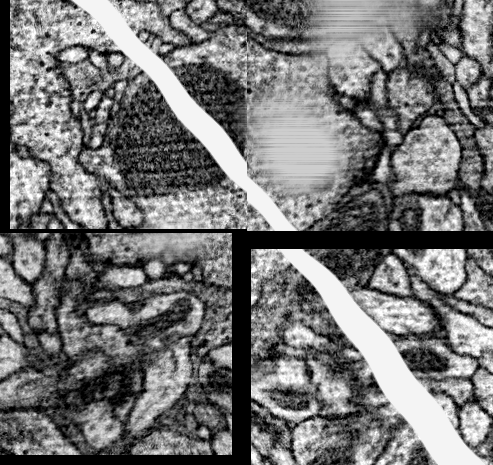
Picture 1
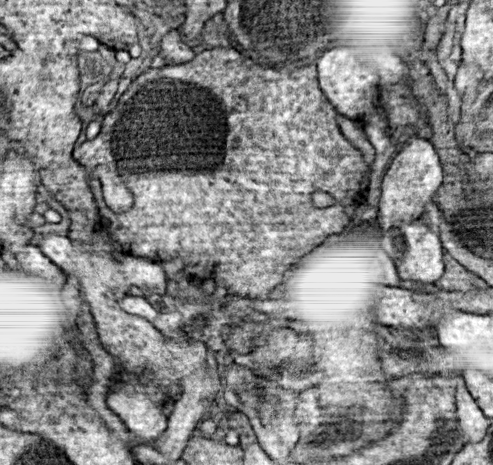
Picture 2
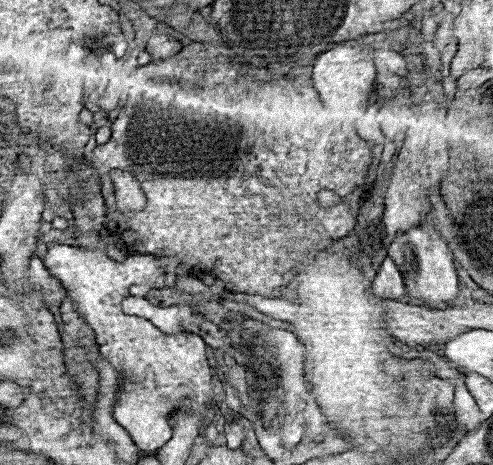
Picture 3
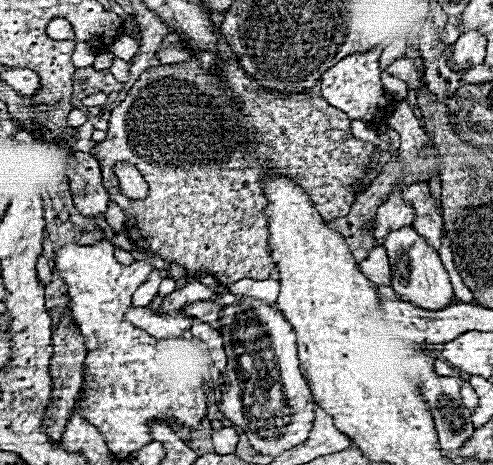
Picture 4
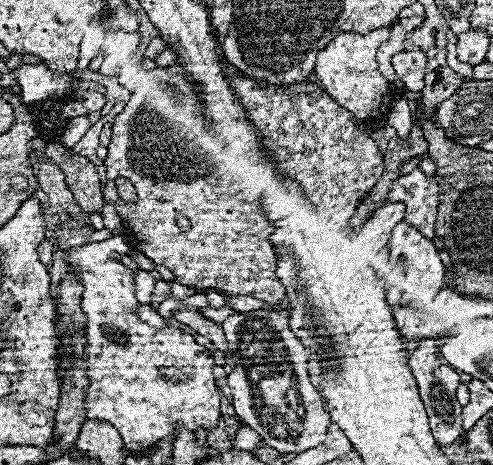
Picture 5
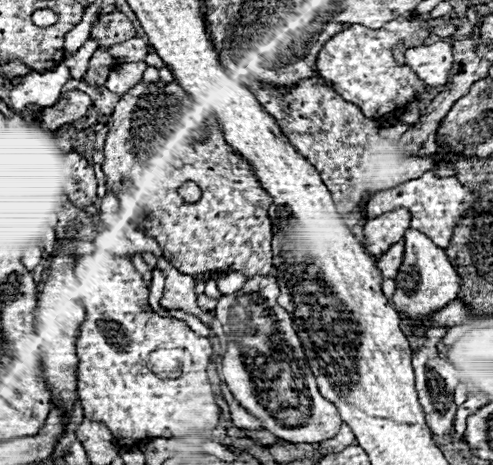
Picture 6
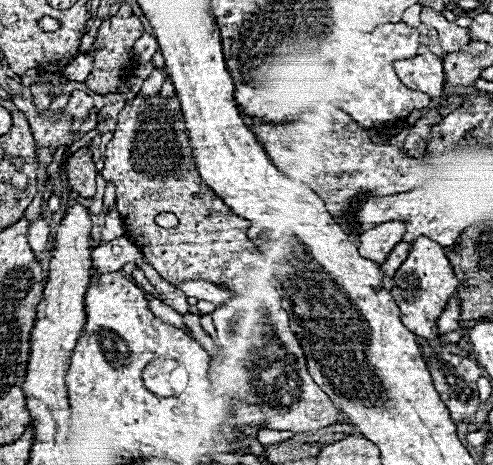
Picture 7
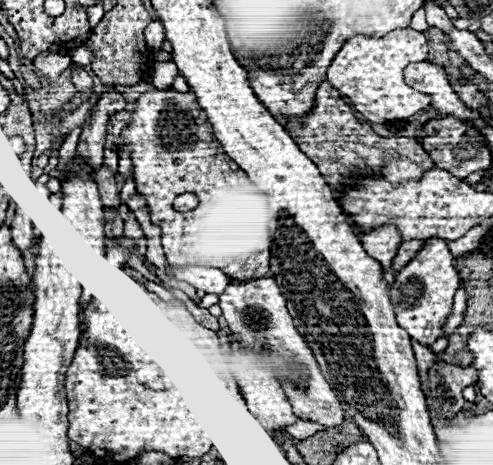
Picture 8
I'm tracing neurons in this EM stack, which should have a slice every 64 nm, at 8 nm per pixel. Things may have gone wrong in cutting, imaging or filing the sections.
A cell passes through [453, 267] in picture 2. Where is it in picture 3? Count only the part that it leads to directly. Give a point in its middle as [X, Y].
[465, 297]

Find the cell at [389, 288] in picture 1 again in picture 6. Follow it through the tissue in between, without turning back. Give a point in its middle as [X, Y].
[389, 264]

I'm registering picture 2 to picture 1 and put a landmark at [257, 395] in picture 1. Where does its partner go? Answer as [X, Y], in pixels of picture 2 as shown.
[266, 371]

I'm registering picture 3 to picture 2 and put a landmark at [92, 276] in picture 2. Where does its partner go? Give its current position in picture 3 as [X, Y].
[91, 285]

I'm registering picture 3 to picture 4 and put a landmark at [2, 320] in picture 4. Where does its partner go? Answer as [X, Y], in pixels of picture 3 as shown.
[3, 315]

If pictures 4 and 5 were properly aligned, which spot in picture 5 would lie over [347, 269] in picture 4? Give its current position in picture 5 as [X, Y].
[361, 285]

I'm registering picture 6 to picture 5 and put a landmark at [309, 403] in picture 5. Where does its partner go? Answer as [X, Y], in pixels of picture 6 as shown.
[315, 392]

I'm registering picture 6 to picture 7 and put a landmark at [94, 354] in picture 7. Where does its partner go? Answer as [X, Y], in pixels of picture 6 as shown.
[101, 347]

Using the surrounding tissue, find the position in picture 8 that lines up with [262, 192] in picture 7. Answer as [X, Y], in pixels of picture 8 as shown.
[279, 164]

